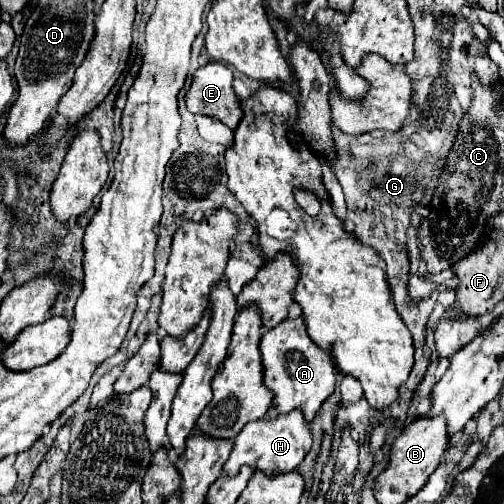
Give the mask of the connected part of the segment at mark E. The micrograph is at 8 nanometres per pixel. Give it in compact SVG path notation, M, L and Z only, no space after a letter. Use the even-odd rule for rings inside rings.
M211 61L193 73L185 103L187 111L215 117L229 129L235 129L243 117L241 101L233 91L233 73L227 65L217 61Z

